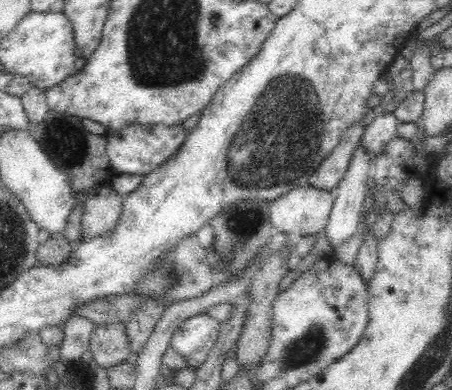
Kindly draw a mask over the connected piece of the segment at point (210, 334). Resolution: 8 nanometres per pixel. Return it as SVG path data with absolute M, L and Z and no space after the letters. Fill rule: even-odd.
M207 313L187 318L173 334L170 348L179 352L189 367L197 369L205 363L219 340L220 322Z

